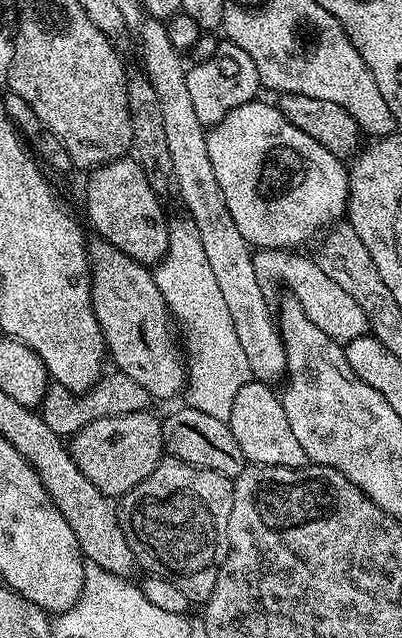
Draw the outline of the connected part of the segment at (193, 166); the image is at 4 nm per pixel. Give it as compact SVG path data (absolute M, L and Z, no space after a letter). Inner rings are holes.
M145 19L143 26L138 31L140 46L142 48L142 64L144 76L150 80L154 92L157 93L158 110L162 114L162 125L165 128L166 145L169 146L169 155L174 186L178 188L178 194L188 210L189 219L195 224L199 239L202 240L203 251L206 252L206 260L210 264L210 270L214 273L218 283L218 290L222 292L222 298L229 309L230 318L234 323L236 339L239 347L246 355L247 367L250 368L252 378L258 382L273 385L283 381L287 377L288 353L281 340L279 327L275 317L270 314L270 308L266 302L262 286L258 280L258 267L251 246L238 231L237 224L226 206L225 198L218 187L218 180L214 175L214 166L210 161L209 148L206 145L207 131L194 113L193 103L188 91L187 67L182 64L181 53L176 50L168 34L167 25L161 19Z

